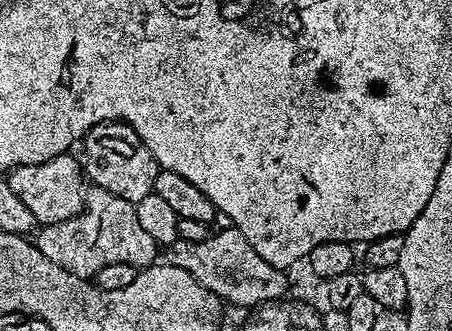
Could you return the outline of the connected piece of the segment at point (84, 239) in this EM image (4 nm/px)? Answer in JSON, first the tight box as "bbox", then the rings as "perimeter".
{"bbox":[36,187,160,278],"perimeter":[[[91,187],[86,194],[86,203],[79,216],[68,218],[64,222],[44,224],[37,229],[36,243],[40,254],[48,258],[48,262],[56,262],[56,266],[64,266],[68,274],[94,278],[104,266],[127,263],[138,270],[150,267],[160,256],[160,245],[140,226],[140,218],[136,218],[134,205],[116,194],[108,194],[108,190]]]}

